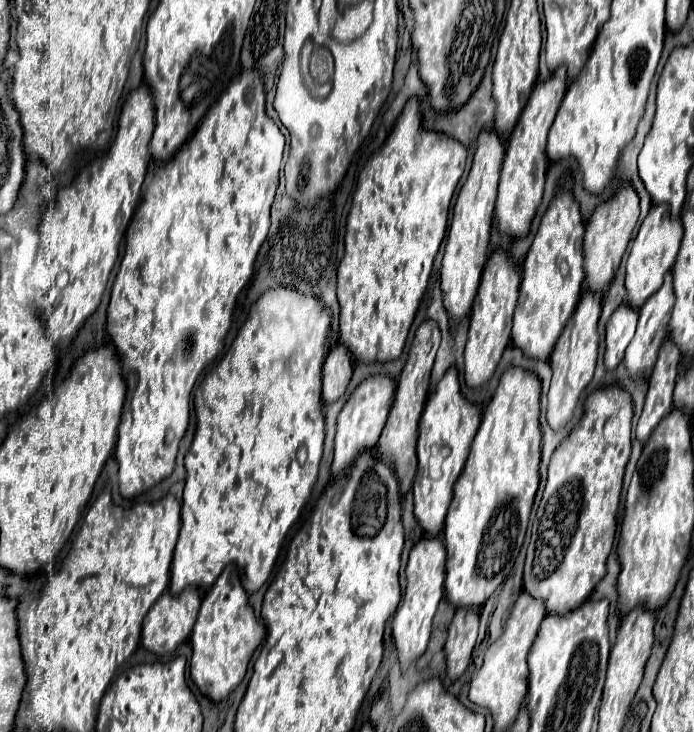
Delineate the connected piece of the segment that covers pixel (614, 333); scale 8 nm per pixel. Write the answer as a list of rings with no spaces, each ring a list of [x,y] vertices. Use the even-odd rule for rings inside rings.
[[[623,303],[607,321],[607,337],[605,337],[605,367],[613,371],[625,355],[629,341],[635,335],[639,311]]]

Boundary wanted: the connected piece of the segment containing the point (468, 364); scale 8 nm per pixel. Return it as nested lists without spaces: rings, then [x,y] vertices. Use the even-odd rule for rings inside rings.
[[[495,251],[483,269],[479,293],[475,297],[469,317],[471,325],[469,325],[469,341],[465,347],[465,379],[467,385],[473,389],[485,385],[493,377],[495,367],[501,361],[505,347],[509,345],[519,283],[521,283],[521,273],[517,271],[517,267],[511,265],[509,257],[503,251]]]

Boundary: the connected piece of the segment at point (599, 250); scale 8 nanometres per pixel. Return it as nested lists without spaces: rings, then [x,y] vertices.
[[[623,185],[623,189],[615,193],[613,199],[601,203],[591,215],[585,229],[585,281],[593,293],[603,295],[609,289],[621,265],[625,249],[631,241],[637,219],[639,219],[639,197],[631,185]]]

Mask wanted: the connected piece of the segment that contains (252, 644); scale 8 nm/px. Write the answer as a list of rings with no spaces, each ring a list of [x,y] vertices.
[[[227,565],[227,569],[223,569],[215,585],[203,597],[199,617],[191,633],[191,677],[203,695],[213,701],[223,701],[243,681],[253,651],[265,639],[265,629],[257,623],[247,599],[249,595],[241,585],[235,565]]]

